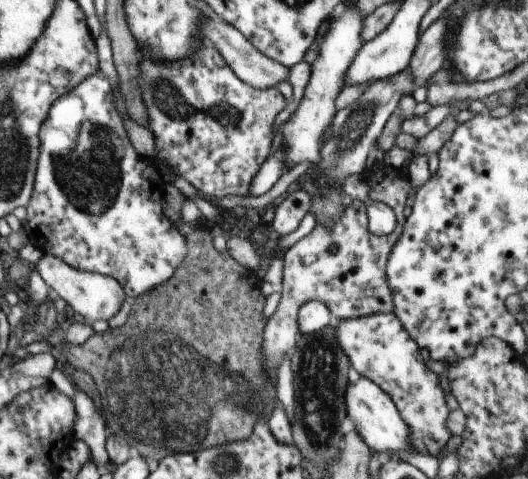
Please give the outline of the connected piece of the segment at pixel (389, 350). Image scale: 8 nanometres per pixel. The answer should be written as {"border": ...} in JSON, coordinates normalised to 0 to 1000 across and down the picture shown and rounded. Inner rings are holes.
{"border":[[[741,649],[640,668],[633,693],[669,770],[739,825],[778,900],[777,942],[837,958],[839,933],[856,910],[845,889],[852,858],[839,835],[830,783],[797,747],[790,718],[773,704],[748,656]]]}

